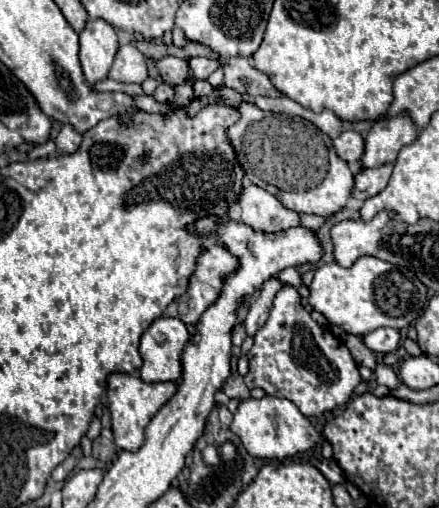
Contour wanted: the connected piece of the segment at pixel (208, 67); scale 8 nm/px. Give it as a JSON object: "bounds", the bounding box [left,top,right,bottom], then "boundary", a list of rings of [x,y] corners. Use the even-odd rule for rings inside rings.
{"bounds":[188,56,218,80],"boundary":[[[196,56],[196,58],[190,58],[188,60],[188,66],[190,66],[190,72],[194,74],[196,80],[206,80],[218,68],[218,62],[216,60],[210,60],[210,58]]]}

